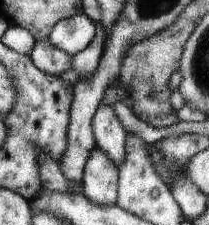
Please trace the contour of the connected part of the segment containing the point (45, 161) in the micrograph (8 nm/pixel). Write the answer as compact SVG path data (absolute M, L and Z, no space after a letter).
M43 150L37 152L37 162L39 162L39 176L41 187L44 190L82 193L83 183L73 184L63 176L60 164L56 158L45 154Z

